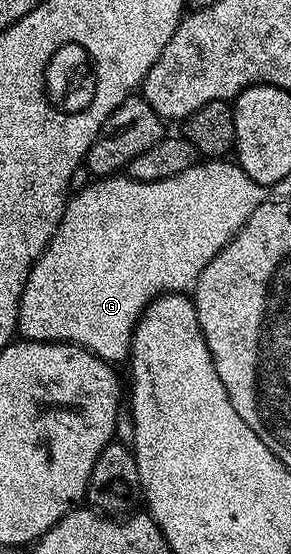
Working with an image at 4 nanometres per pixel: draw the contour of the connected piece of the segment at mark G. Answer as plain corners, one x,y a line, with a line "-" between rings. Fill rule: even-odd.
197,161
193,167
186,169
186,173
178,173
176,179
167,179
166,181
140,183
137,179
127,177
100,177
92,181
96,183
86,184
77,195
75,192
67,200
59,229
54,233
47,249
41,253
36,264
30,269
30,277
22,289
18,321
16,322
19,334
25,340
38,343
76,343
95,353
99,359
104,359
113,365
120,365
123,359
125,362
132,350
132,334
136,323
140,320
140,314
148,308
149,303
158,295
195,292
196,282
202,269
206,269
206,265
210,265
210,261
214,261
216,254
240,232
242,225
246,225
252,210
258,205
269,202
269,188
264,187
261,183
253,183
252,178
240,168
239,163
235,161
224,162
228,161

